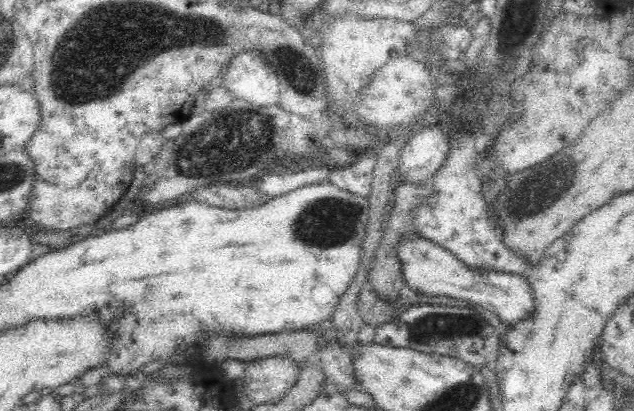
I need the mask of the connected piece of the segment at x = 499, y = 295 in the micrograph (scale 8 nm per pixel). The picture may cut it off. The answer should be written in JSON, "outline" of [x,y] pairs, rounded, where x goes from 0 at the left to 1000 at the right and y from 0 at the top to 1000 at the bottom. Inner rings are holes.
{"outline":[[[655,577],[651,586],[632,591],[629,601],[629,633],[636,642],[636,669],[640,691],[640,713],[667,713],[667,718],[696,718],[696,723],[718,723],[730,727],[730,737],[715,737],[715,742],[740,740],[759,752],[771,771],[795,796],[806,796],[838,771],[844,757],[844,727],[838,713],[838,698],[831,689],[828,667],[787,664],[787,662],[756,662],[743,657],[727,642],[705,606],[696,606],[689,594],[664,577]]]}

